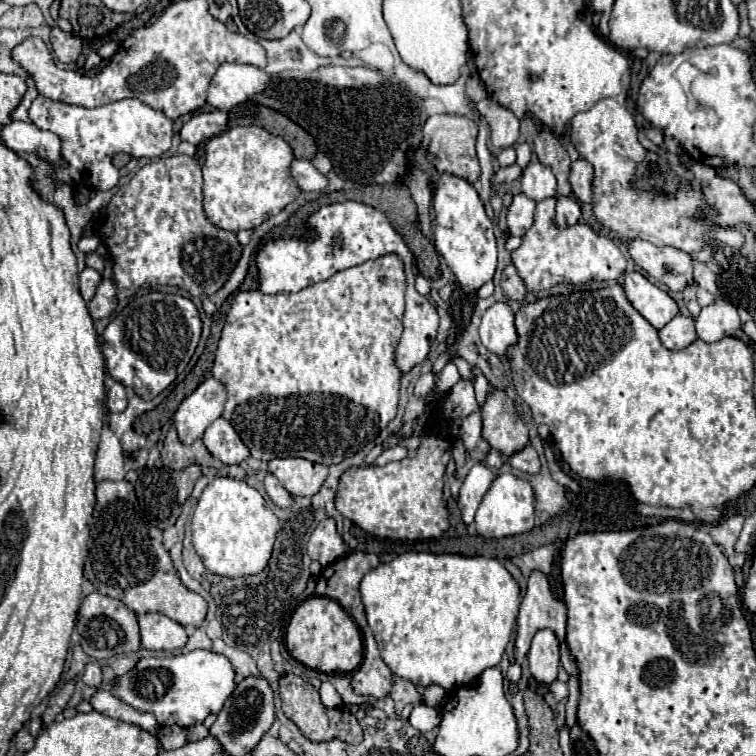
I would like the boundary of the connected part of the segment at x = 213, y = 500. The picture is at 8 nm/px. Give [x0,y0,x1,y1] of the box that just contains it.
[192,478,278,578]

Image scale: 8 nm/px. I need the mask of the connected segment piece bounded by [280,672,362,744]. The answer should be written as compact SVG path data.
M286 672L280 676L280 698L282 698L282 710L284 714L300 728L300 732L312 740L312 742L326 742L326 740L346 740L346 742L362 742L362 728L358 724L358 720L350 714L350 710L346 712L346 708L326 708L320 700L318 690L308 684L306 680L302 680L300 676Z

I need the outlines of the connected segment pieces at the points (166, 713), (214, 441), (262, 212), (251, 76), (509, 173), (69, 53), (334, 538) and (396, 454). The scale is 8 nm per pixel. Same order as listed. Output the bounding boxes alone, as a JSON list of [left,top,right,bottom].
[[112,650,234,728],[204,418,250,464],[202,126,302,232],[206,64,270,110],[494,164,522,182],[50,28,82,62],[308,518,346,566],[374,446,408,466]]

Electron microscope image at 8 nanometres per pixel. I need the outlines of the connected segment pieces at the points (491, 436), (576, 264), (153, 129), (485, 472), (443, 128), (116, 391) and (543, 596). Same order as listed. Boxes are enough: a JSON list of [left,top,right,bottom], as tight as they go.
[[482,390,528,456],[512,198,626,292],[30,96,172,190],[458,464,494,524],[422,114,480,184],[106,382,128,412],[514,572,578,676]]

